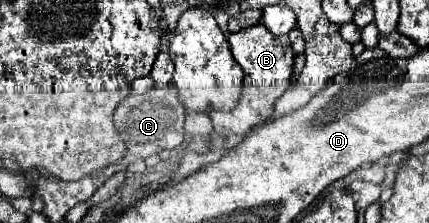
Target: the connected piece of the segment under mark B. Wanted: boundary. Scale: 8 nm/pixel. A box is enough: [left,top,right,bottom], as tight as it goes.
[209,24,295,136]

